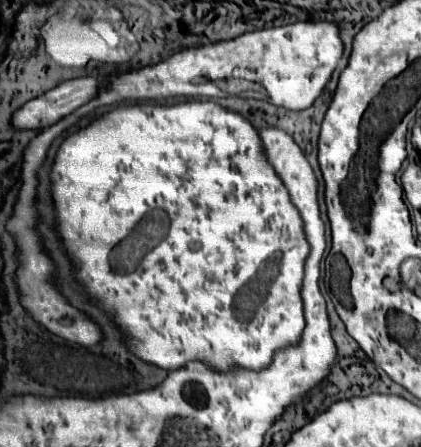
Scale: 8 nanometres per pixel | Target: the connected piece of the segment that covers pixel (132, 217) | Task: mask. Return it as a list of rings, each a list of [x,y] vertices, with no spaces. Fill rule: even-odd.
[[[187,101],[169,107],[159,107],[158,104],[124,104],[114,107],[105,117],[99,117],[89,127],[81,129],[77,135],[71,135],[63,141],[55,167],[53,167],[53,199],[57,207],[59,233],[65,241],[65,247],[73,261],[79,265],[77,277],[87,283],[87,289],[93,291],[109,311],[113,311],[117,325],[121,325],[127,333],[129,349],[143,361],[153,363],[161,369],[173,371],[183,367],[187,361],[201,359],[209,363],[213,369],[229,369],[233,365],[247,369],[263,369],[271,361],[271,353],[285,345],[297,343],[299,335],[305,327],[303,319],[303,301],[301,301],[301,279],[303,279],[303,261],[309,253],[309,245],[303,235],[303,221],[297,209],[291,205],[287,189],[275,175],[273,167],[267,163],[263,155],[263,147],[259,141],[257,129],[239,113],[227,111],[211,101]],[[155,207],[163,207],[169,213],[171,227],[165,241],[161,241],[155,249],[145,253],[141,263],[133,273],[115,273],[109,265],[111,249],[125,239],[133,227],[143,219],[143,215]]]

